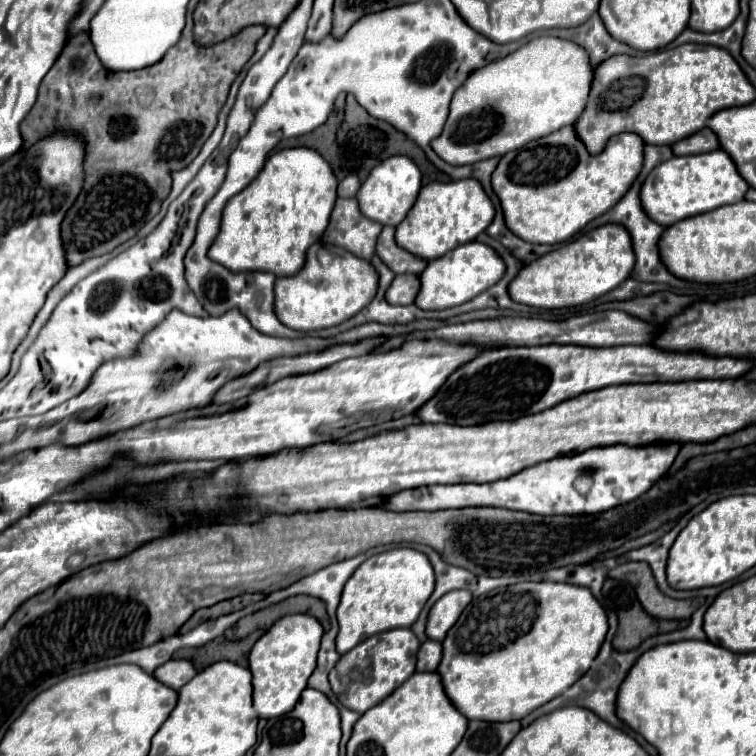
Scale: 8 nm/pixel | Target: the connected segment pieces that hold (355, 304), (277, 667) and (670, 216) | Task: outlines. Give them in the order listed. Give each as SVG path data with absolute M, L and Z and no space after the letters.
M317 242L307 250L307 262L295 276L275 280L275 314L293 330L321 330L337 326L371 302L377 292L375 268L351 252Z
M289 614L279 618L251 648L249 670L253 674L253 708L261 718L275 718L291 712L307 680L315 670L319 642L323 636L321 624L307 614Z
M715 150L699 156L673 156L667 162L661 162L645 178L639 198L645 214L653 222L661 226L671 226L683 218L703 214L725 204L741 202L747 188L747 182L739 176L729 154L723 150Z

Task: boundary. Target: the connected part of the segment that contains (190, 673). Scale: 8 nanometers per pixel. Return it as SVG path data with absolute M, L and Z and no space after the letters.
M169 660L167 664L159 666L153 676L163 682L165 686L171 686L173 690L179 690L183 684L187 684L195 676L195 668L189 660Z

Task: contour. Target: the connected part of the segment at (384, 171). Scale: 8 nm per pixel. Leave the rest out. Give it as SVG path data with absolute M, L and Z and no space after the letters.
M389 156L387 160L377 164L369 172L367 180L361 184L361 188L357 192L359 210L363 212L363 216L367 216L383 226L385 224L397 226L407 216L409 208L415 204L419 188L421 188L421 172L415 166L415 162L407 156Z

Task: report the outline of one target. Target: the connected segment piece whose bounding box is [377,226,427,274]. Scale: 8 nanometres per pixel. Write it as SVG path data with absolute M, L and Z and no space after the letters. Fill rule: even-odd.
M385 226L383 232L381 232L381 240L377 244L377 256L383 258L383 262L395 272L395 274L421 274L423 268L427 266L425 260L409 254L407 250L399 248L395 244L395 228L391 226ZM381 250L381 252L379 252Z

